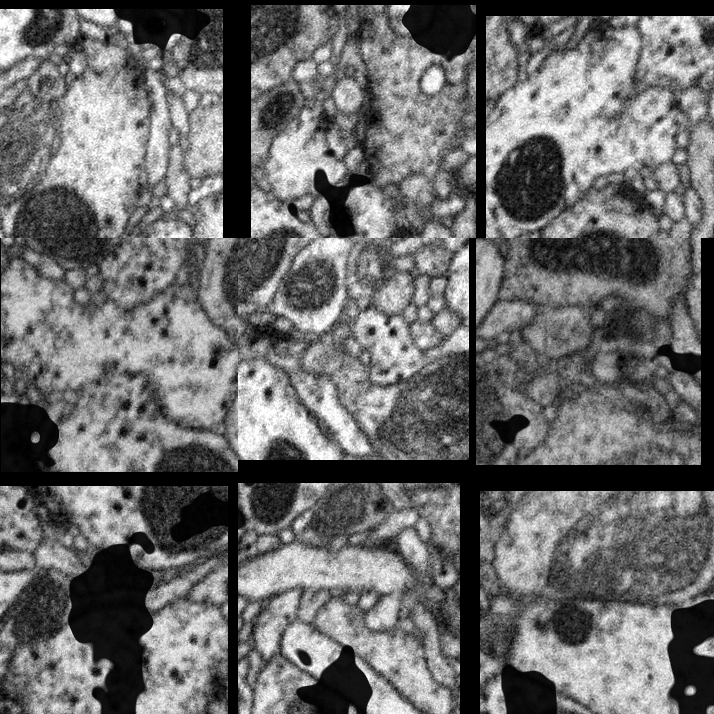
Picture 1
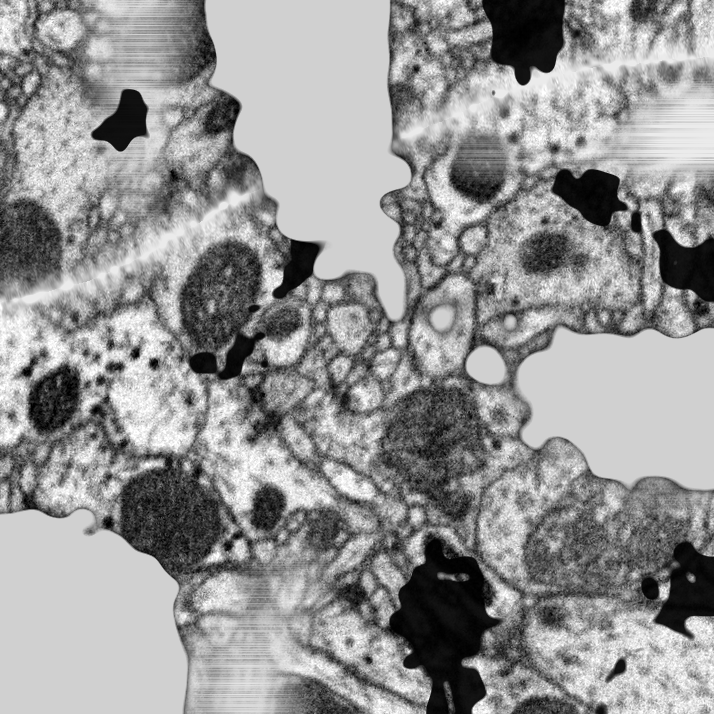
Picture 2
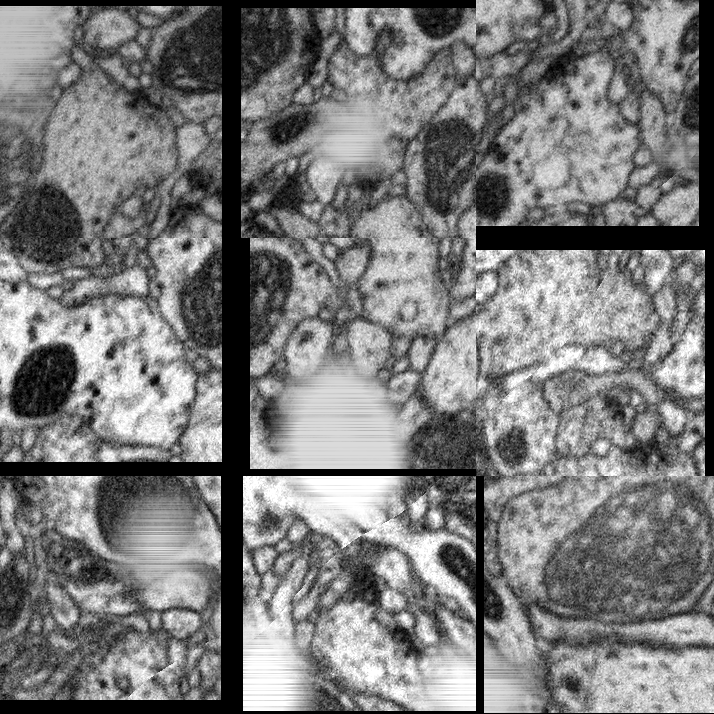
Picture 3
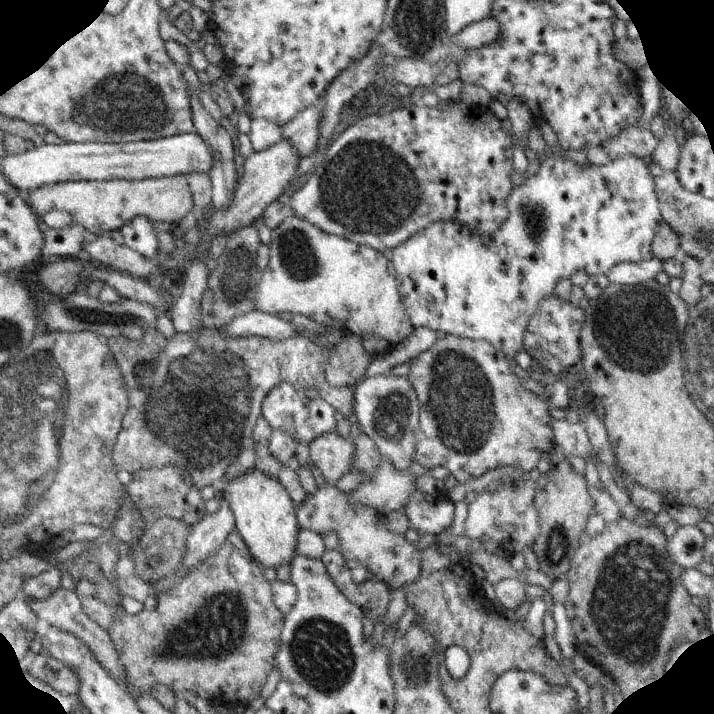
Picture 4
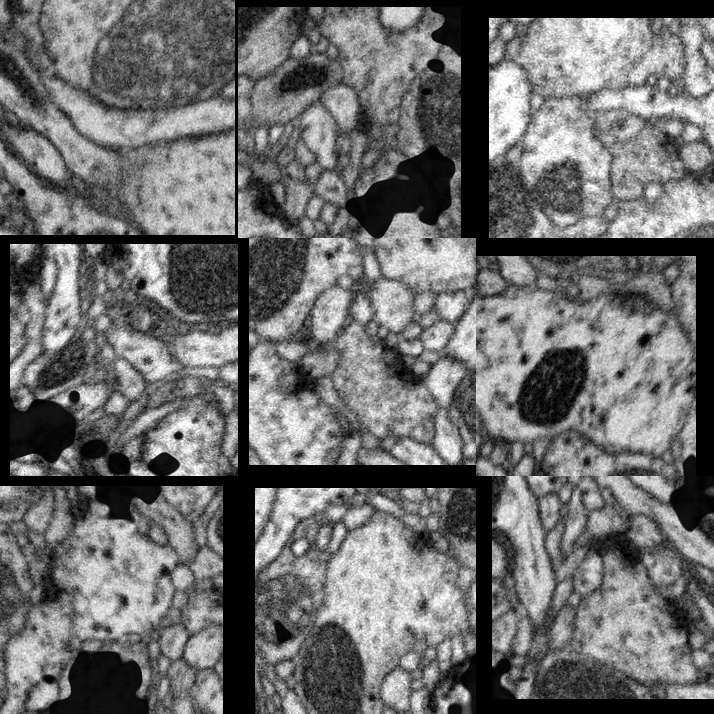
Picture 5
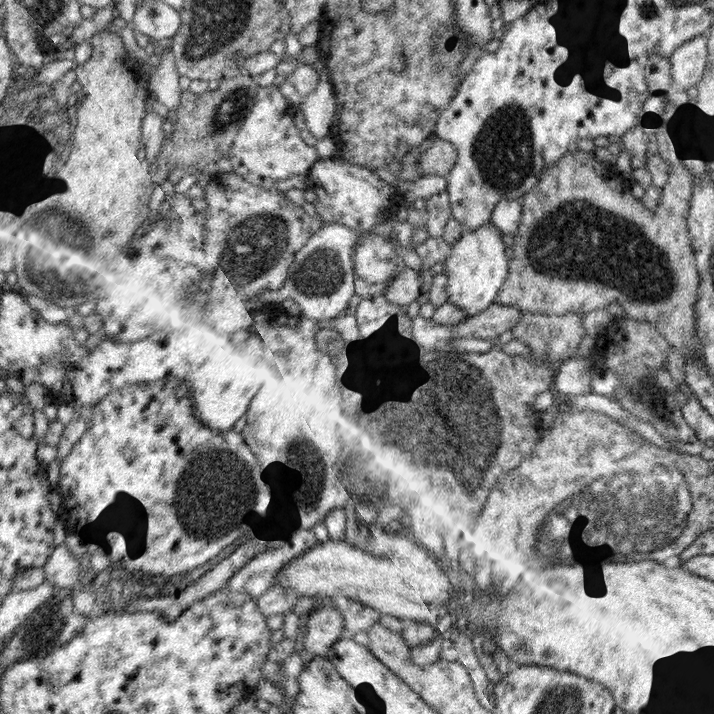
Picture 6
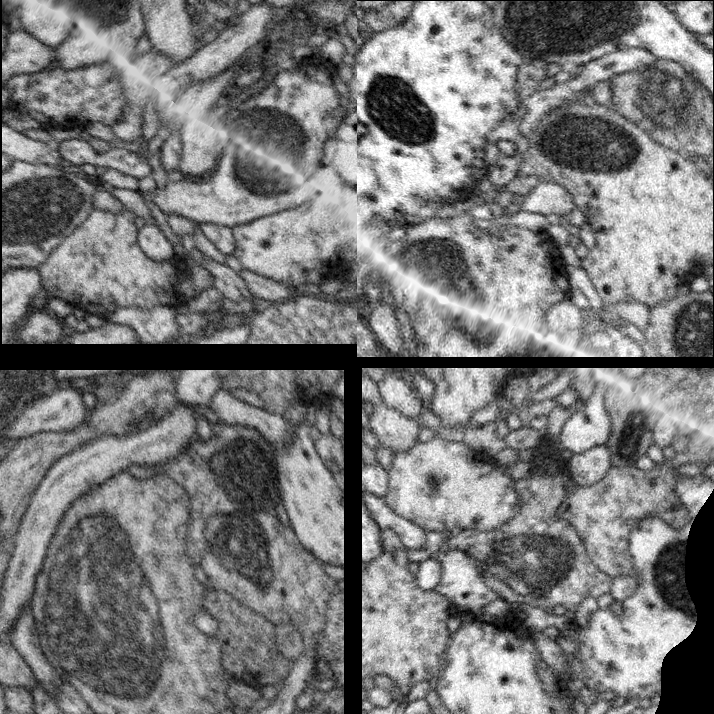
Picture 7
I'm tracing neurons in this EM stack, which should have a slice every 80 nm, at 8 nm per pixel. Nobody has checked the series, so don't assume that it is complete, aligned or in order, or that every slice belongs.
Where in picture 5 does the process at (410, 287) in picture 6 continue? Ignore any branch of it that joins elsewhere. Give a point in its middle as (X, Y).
(392, 299)

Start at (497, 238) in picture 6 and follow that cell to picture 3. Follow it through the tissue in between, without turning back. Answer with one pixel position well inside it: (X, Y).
(461, 371)

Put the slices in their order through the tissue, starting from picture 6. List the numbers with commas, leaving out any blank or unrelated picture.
6, 1, 4, 2, 3, 5, 7

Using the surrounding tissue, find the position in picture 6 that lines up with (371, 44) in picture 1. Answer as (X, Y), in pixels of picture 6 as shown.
(333, 32)

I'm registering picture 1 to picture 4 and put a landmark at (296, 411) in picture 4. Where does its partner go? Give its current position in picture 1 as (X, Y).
(385, 351)

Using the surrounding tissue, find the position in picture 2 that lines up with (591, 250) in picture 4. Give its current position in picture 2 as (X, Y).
(22, 338)

